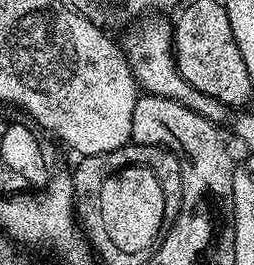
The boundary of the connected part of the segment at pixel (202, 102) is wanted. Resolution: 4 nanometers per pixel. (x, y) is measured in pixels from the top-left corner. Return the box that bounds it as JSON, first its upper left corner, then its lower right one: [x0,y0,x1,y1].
[124,17,228,124]

